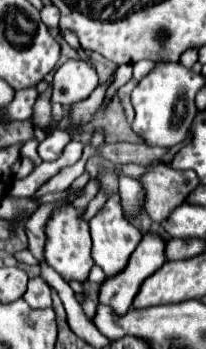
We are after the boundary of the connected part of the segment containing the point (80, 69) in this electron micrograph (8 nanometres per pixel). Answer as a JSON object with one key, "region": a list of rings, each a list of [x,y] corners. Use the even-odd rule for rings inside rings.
{"region":[[[67,60],[53,76],[53,104],[85,100],[97,88],[97,72],[87,60]]]}

